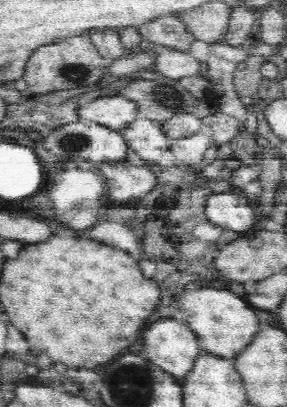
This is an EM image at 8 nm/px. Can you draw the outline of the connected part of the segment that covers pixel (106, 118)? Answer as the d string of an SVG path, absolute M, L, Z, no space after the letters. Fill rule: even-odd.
M104 93L94 100L78 105L76 109L79 118L108 126L112 130L127 127L137 117L138 105L133 100L118 94Z

